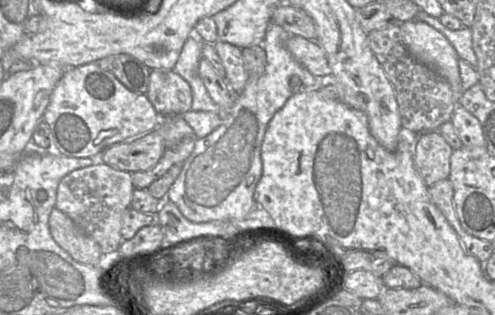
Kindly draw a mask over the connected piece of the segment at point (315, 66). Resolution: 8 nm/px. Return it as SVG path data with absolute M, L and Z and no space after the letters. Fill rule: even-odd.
M287 35L286 47L292 56L312 75L331 75L324 49L316 40L307 40L300 36Z

